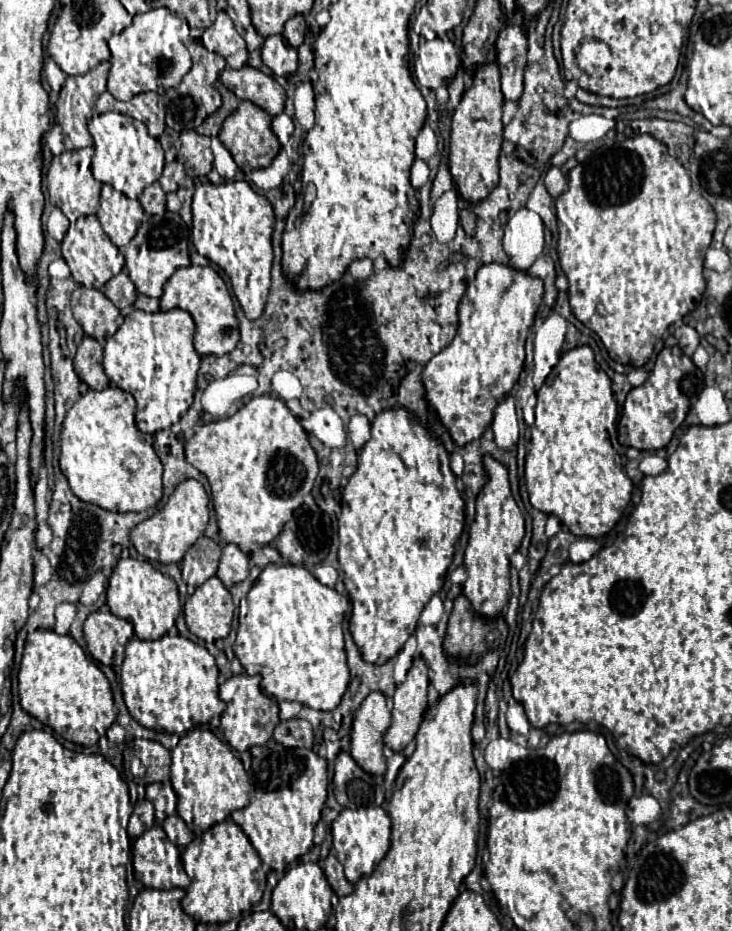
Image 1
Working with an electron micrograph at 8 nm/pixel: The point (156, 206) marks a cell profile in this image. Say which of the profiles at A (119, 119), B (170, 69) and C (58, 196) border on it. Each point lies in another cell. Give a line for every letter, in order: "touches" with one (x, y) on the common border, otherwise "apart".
A: touches (146, 187)
B: apart
C: apart

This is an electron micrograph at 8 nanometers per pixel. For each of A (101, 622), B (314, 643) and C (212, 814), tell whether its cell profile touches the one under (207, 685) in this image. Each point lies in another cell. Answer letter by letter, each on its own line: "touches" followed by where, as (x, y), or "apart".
A: touches (124, 651)
B: apart
C: touches (193, 728)

